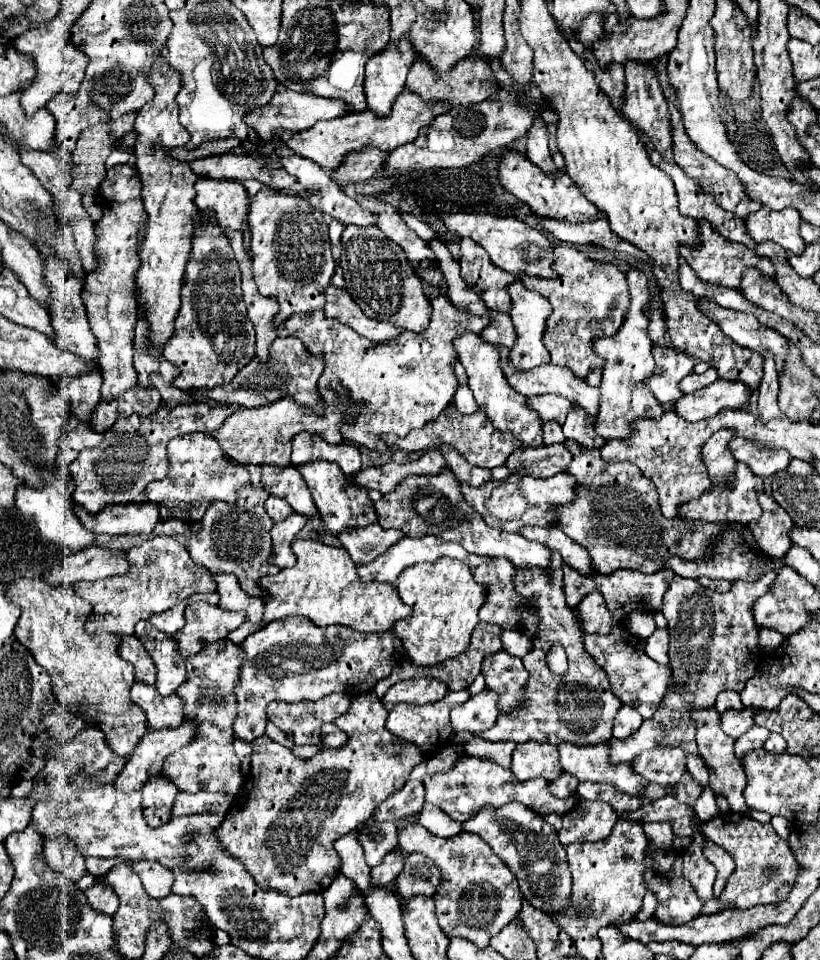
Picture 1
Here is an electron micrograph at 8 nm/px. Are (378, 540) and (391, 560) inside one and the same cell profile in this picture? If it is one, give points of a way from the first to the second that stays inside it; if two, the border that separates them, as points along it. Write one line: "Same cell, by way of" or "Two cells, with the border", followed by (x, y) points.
Two cells, with the border (356, 565), (365, 565), (373, 562), (377, 556), (380, 556), (393, 544), (398, 544), (399, 540), (406, 537)

